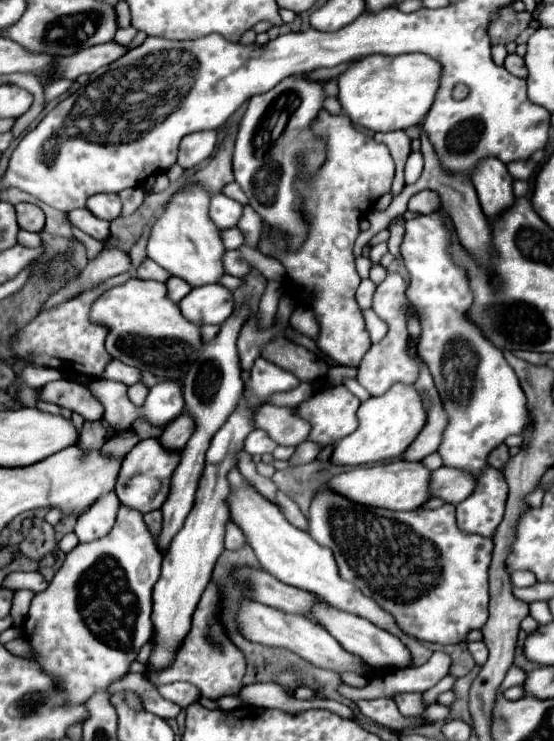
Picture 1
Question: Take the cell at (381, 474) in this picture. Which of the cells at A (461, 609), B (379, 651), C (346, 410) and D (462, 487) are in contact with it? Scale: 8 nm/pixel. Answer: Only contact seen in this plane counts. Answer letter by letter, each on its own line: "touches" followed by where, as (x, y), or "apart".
A: touches (366, 505)
B: apart
C: apart
D: touches (429, 484)

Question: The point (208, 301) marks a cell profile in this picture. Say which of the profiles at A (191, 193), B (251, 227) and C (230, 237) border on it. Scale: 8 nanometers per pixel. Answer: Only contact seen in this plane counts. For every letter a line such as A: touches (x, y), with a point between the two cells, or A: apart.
A: touches (204, 284)
B: apart
C: apart

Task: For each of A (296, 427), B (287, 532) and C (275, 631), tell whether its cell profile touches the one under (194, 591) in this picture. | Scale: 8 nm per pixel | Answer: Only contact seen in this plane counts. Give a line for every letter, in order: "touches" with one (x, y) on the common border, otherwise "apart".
A: touches (253, 414)
B: touches (229, 492)
C: apart

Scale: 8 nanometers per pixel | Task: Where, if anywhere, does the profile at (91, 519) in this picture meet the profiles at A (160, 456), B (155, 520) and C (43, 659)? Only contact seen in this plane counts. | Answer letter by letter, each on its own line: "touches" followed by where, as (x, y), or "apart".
A: touches (117, 496)
B: apart
C: touches (107, 532)

